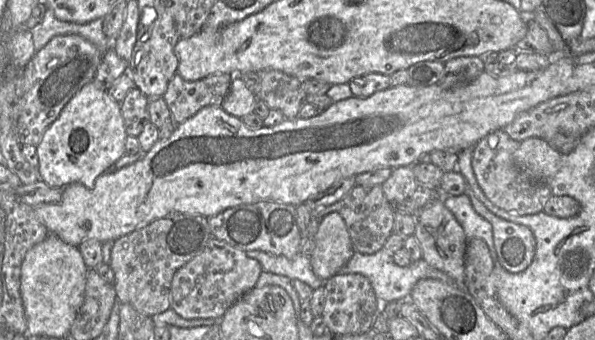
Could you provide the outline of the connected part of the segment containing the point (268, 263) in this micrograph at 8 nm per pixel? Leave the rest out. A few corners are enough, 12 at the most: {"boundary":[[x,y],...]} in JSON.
{"boundary":[[260,250],[245,251],[265,272],[300,280],[313,290],[324,281],[312,271],[310,257],[292,258]]}

